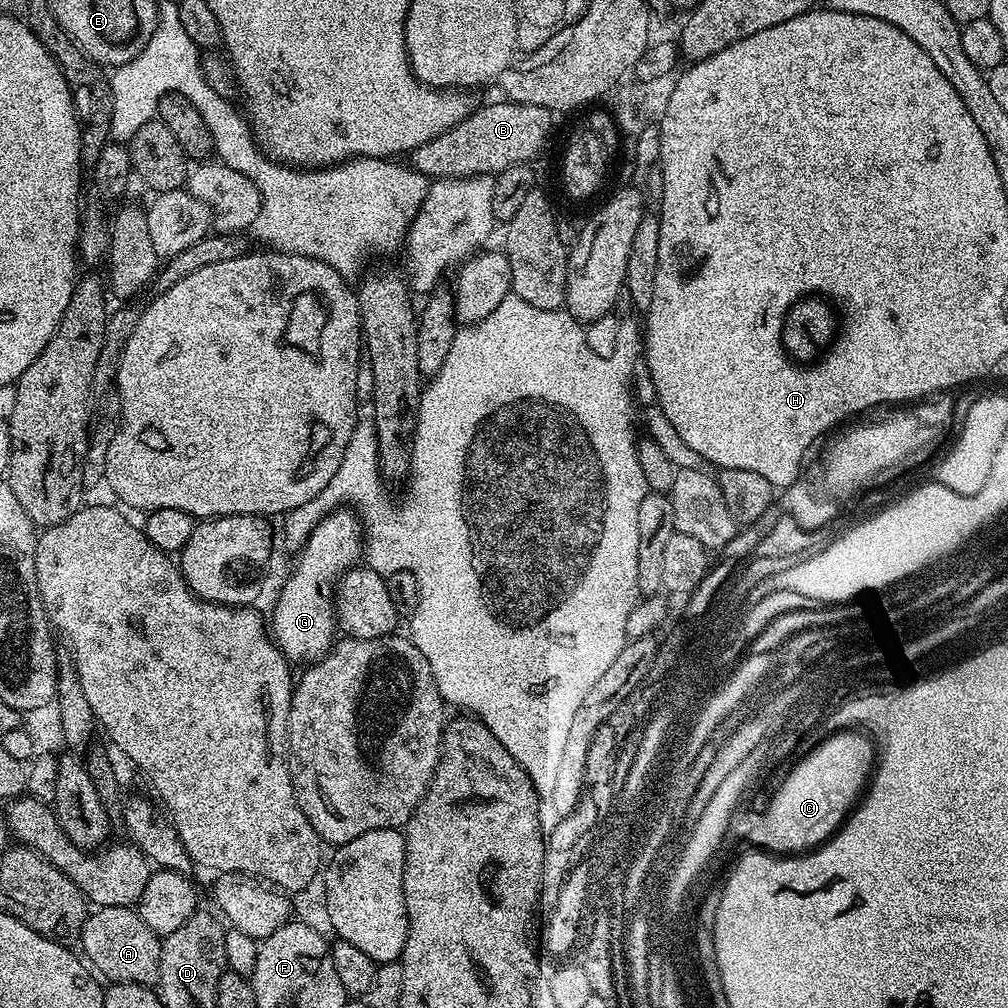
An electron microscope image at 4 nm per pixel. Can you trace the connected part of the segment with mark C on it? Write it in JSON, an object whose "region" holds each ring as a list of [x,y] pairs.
{"region":[[[837,731],[813,750],[805,751],[799,757],[801,760],[782,776],[786,781],[786,802],[780,802],[780,828],[766,828],[759,847],[772,854],[804,854],[823,844],[844,823],[857,803],[860,780],[870,773],[869,759],[872,755],[873,741],[863,731]]]}

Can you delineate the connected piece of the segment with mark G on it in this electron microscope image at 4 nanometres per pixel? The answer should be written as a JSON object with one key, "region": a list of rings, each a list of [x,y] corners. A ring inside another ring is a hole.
{"region":[[[351,511],[329,512],[314,526],[310,538],[295,557],[292,573],[285,578],[276,596],[272,620],[270,616],[270,635],[289,662],[297,660],[300,666],[307,666],[327,656],[332,649],[338,636],[334,589],[345,572],[361,563],[363,554],[362,524]]]}

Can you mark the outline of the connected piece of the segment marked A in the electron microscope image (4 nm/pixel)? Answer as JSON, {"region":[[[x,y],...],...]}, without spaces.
{"region":[[[96,908],[85,920],[84,929],[81,930],[78,937],[78,944],[84,947],[83,959],[105,981],[118,984],[147,984],[149,986],[155,985],[159,978],[161,941],[161,937],[156,936],[154,930],[150,930],[150,926],[146,926],[146,922],[142,922],[139,911],[132,908]]]}

